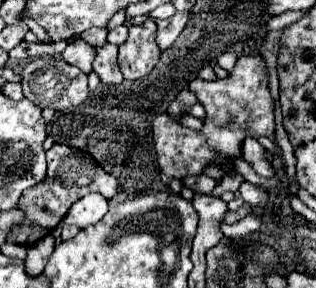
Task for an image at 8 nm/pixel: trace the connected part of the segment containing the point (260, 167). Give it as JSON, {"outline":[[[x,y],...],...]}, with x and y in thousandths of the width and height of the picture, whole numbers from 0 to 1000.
{"outline":[[[775,483],[769,545],[820,608],[832,608],[832,615],[864,615],[870,608],[870,594],[858,580],[858,559],[845,552],[839,517],[813,483]]]}

